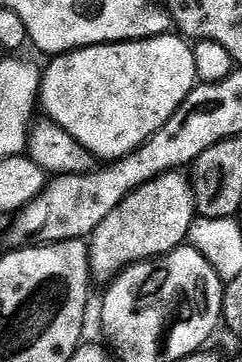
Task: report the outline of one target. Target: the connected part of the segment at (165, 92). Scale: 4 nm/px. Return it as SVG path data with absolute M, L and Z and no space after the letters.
M175 32L141 38L137 42L85 46L81 50L52 57L50 62L51 67L42 71L43 84L39 88L42 113L65 128L73 140L81 143L99 160L121 159L153 137L183 101L191 97L191 90L196 87L199 76L193 60L192 43Z

